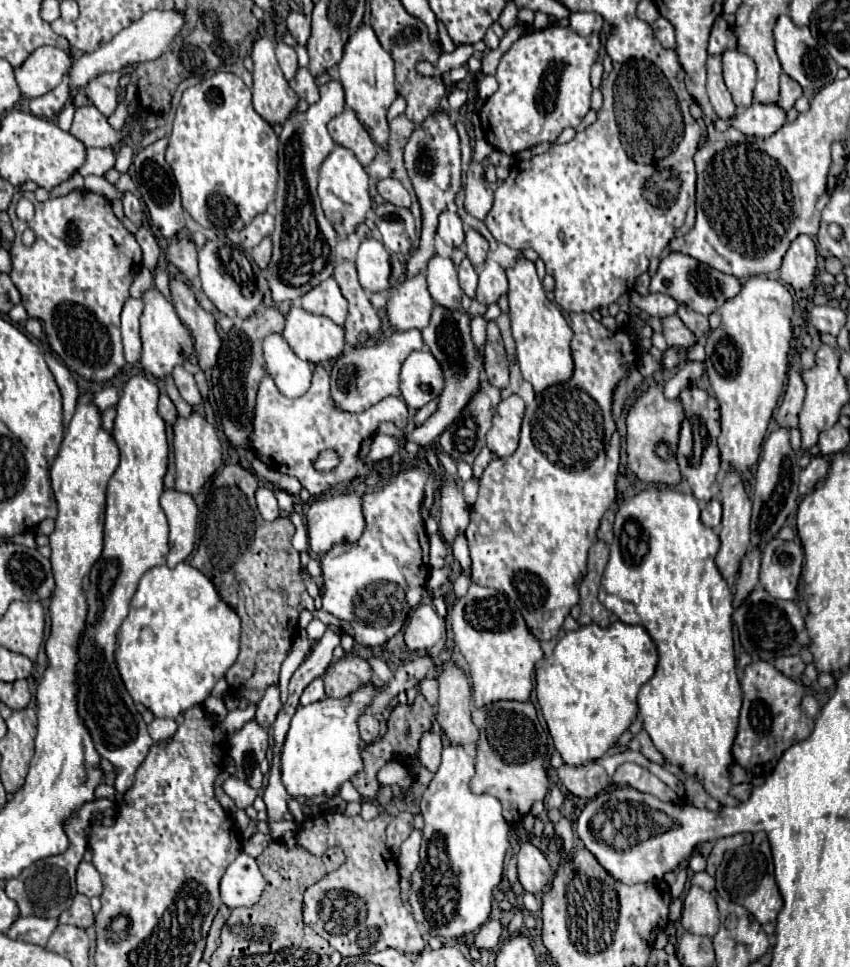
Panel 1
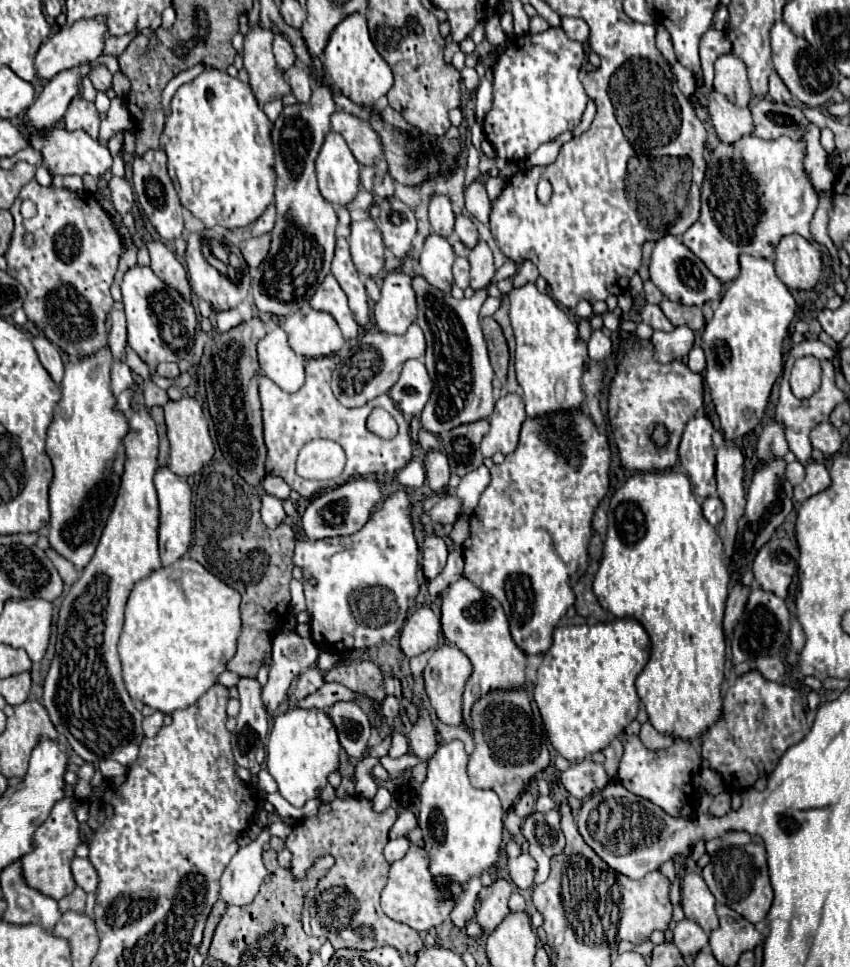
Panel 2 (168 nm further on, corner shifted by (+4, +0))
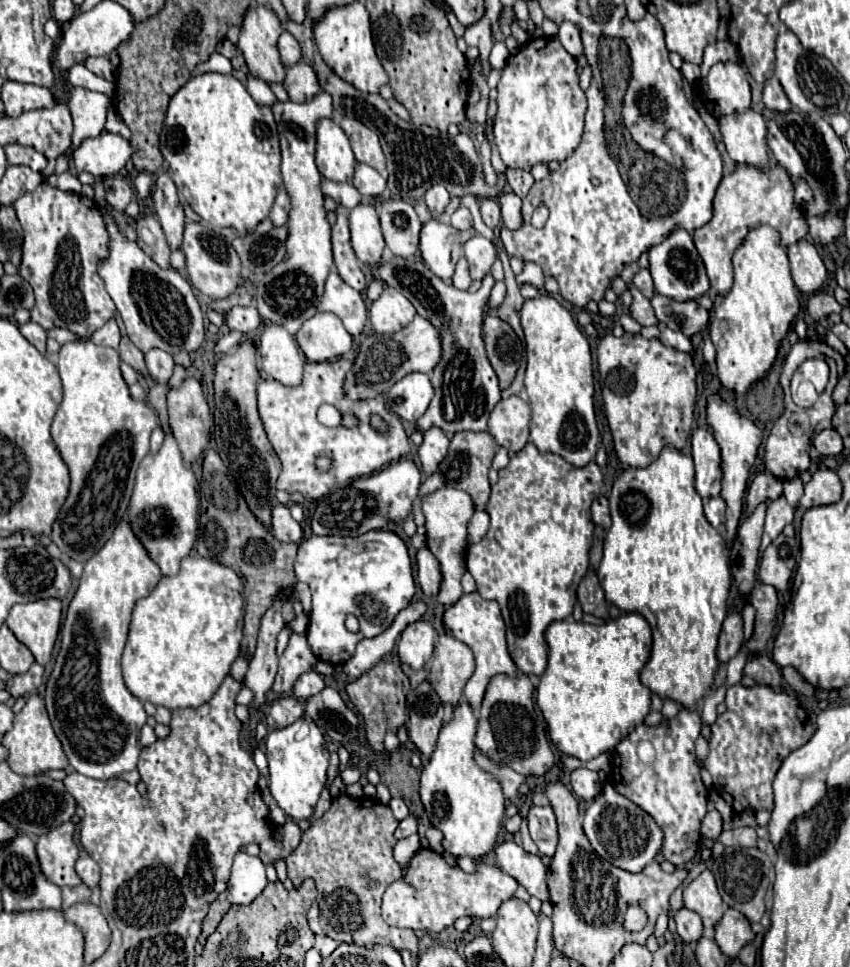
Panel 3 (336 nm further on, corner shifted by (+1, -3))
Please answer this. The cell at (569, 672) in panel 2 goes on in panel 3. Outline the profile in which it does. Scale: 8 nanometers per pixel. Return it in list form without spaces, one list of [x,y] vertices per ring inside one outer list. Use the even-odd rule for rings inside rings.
[[[623,613],[603,625],[553,621],[545,639],[549,661],[536,688],[536,701],[547,721],[549,739],[561,753],[581,761],[611,753],[631,727],[643,723],[651,707],[651,691],[639,681],[639,671],[651,653],[649,623],[639,613]]]

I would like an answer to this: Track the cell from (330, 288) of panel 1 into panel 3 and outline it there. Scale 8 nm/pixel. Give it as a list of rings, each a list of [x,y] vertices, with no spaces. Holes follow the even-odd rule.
[[[335,269],[329,273],[325,281],[325,293],[321,297],[319,311],[335,313],[353,337],[357,337],[363,331],[363,325],[367,321],[367,307],[363,303],[361,293],[349,287]]]

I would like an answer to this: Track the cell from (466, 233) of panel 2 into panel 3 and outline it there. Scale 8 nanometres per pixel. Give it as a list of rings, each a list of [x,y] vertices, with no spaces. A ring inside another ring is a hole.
[[[459,205],[457,211],[451,215],[451,225],[455,229],[459,229],[459,231],[465,231],[465,229],[469,229],[473,225],[471,223],[471,213],[469,213],[469,209],[465,205]]]

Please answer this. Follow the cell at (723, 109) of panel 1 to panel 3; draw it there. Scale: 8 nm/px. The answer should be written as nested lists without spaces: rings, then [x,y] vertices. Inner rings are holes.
[[[747,109],[741,115],[725,115],[719,125],[723,143],[733,161],[769,171],[771,155],[767,145],[767,123],[761,113]]]

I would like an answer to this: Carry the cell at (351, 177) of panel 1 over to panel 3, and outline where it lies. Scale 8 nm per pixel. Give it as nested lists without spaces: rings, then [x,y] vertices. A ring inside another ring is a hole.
[[[333,119],[317,121],[317,151],[315,161],[323,177],[343,183],[353,177],[355,155],[351,151],[345,131]]]

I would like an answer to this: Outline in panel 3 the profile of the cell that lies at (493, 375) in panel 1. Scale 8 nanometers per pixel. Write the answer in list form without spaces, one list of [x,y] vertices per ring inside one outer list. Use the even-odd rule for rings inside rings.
[[[487,315],[483,321],[483,341],[487,359],[499,377],[499,387],[507,389],[519,367],[521,341],[511,325],[497,315]]]

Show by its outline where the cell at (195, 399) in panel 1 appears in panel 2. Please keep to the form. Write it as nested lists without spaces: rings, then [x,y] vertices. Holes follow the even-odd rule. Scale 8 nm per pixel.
[[[166,362],[166,364],[158,364],[158,374],[164,378],[170,378],[170,380],[176,380],[180,376],[180,370],[178,370],[178,364]]]

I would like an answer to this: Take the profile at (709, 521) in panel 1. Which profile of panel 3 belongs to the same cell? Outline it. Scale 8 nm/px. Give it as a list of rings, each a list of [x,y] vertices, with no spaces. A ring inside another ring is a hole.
[[[713,497],[705,505],[705,517],[713,527],[719,527],[725,521],[725,501],[721,497]]]

